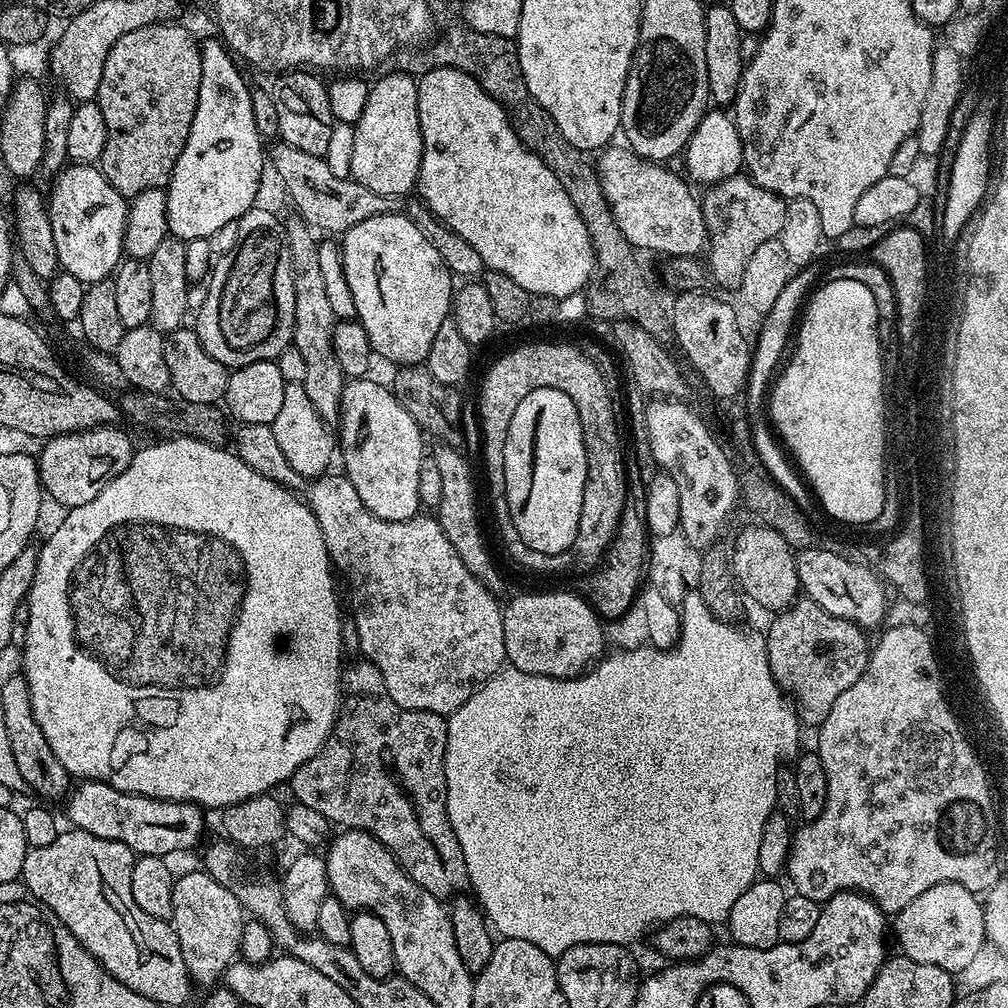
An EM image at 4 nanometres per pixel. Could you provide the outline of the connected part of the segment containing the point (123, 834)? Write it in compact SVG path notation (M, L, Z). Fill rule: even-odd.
M85 780L77 785L66 800L68 820L72 823L69 825L98 838L122 842L136 856L171 857L171 852L184 852L194 847L204 832L206 812L199 804L134 796L97 780Z

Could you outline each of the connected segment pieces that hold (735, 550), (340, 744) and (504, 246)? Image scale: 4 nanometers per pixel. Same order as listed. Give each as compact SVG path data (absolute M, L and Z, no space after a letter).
M761 524L746 527L732 542L730 569L743 595L778 614L796 602L801 593L795 551L776 530Z
M363 658L357 660L357 664L349 668L347 665L342 672L342 699L336 727L318 754L314 754L314 758L293 774L291 799L318 810L333 826L357 828L360 832L370 833L392 852L404 873L418 882L422 890L441 898L455 897L460 894L455 892L467 889L469 882L466 858L446 810L444 755L448 737L447 719L433 712L406 710L398 706L398 702L390 698L390 690L386 690L386 682L378 666Z
M432 69L419 77L416 89L418 90L418 118L420 119L422 138L424 139L424 153L420 163L420 178L418 181L419 199L450 231L460 235L462 239L478 250L478 255L482 258L485 269L501 272L509 278L514 278L515 282L518 282L523 290L528 291L532 298L549 296L551 299L562 301L567 296L583 293L596 271L596 251L592 249L592 239L586 230L586 222L582 222L582 218L578 214L574 202L570 202L570 194L566 194L562 182L558 182L558 178L554 178L554 170L550 170L550 166L546 166L546 162L542 162L542 158L538 158L536 152L531 152L520 141L518 134L512 129L512 121L509 120L503 106L473 76L460 69Z

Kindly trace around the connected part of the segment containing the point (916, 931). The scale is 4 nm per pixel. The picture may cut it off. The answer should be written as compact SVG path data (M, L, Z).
M954 882L930 886L930 890L918 894L910 906L895 913L894 920L899 951L906 958L926 962L926 966L938 966L953 974L965 969L986 943L981 897Z

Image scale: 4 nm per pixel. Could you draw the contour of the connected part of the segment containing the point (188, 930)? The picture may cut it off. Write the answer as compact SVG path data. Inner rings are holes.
M197 870L175 877L170 923L176 930L178 946L182 946L182 958L186 958L186 970L193 985L215 985L241 955L240 943L245 921L244 907L238 902L236 895L222 886L222 882L218 882L209 872Z

